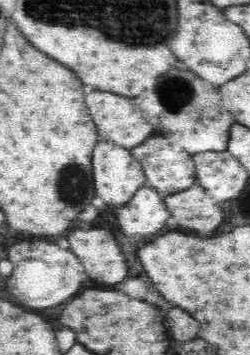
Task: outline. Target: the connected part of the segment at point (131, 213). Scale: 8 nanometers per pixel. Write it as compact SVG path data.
M153 187L137 188L126 204L115 208L119 229L129 235L149 235L167 227L171 220L163 197Z

